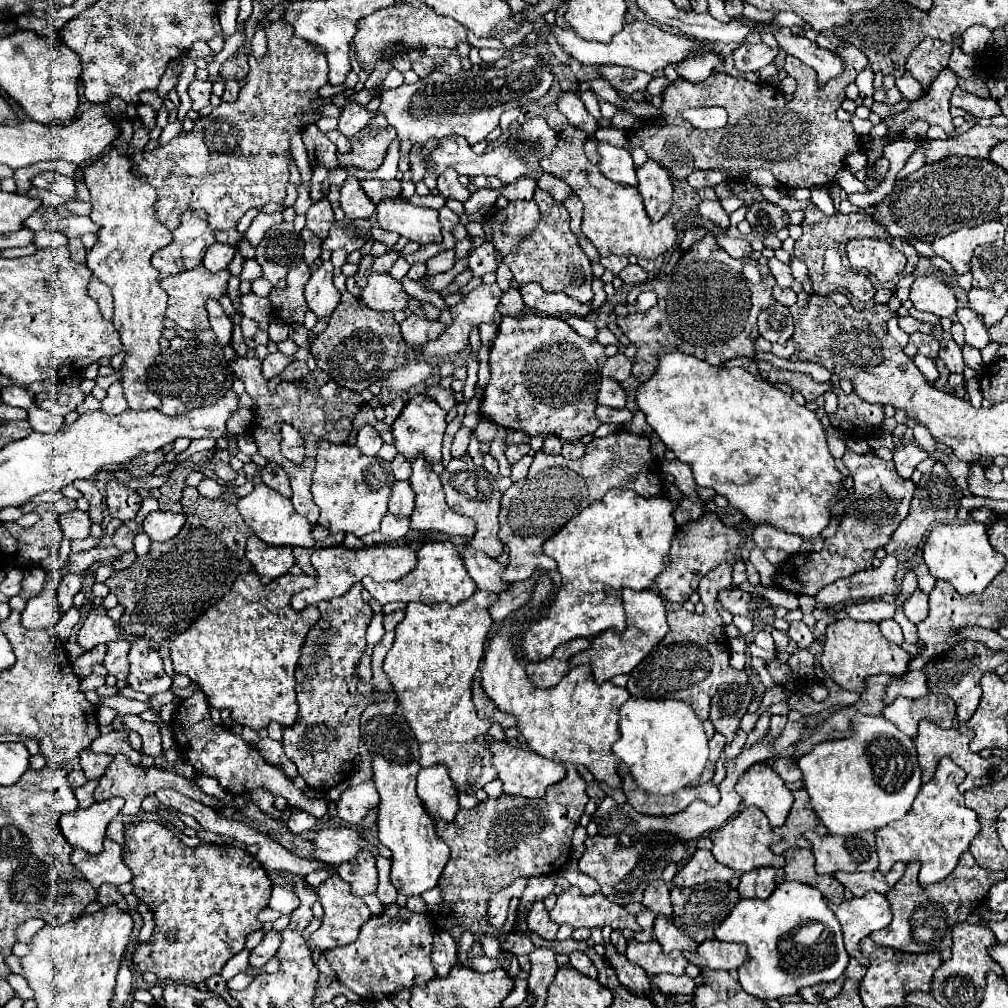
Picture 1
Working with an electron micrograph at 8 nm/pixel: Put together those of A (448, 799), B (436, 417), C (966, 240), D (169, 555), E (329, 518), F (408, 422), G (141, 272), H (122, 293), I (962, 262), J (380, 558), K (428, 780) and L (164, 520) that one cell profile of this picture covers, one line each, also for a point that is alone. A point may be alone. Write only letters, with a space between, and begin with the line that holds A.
A K
B F
C I
D
E
G H
J
L

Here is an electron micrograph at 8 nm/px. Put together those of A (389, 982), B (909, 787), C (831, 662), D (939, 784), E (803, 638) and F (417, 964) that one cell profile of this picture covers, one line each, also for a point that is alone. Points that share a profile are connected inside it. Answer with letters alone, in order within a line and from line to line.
A F
B
C
D
E

